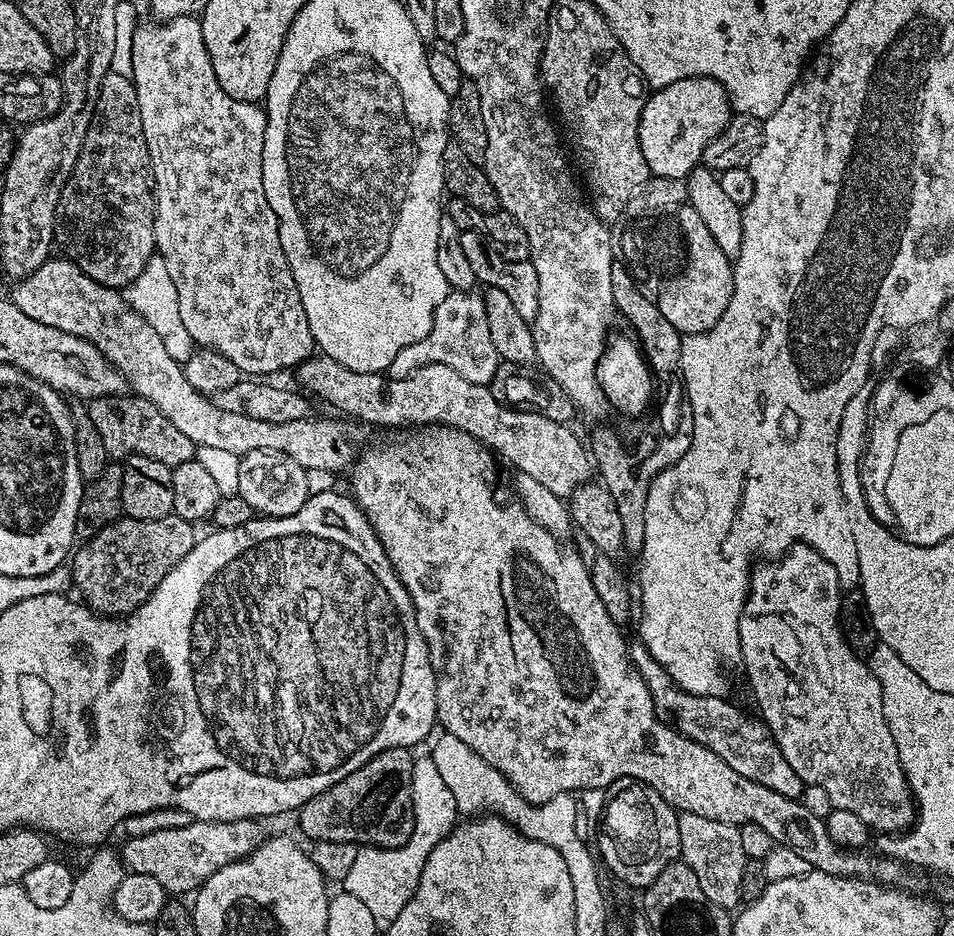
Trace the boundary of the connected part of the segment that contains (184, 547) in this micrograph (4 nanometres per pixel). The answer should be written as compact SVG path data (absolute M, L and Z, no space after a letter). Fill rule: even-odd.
M175 514L149 520L121 515L120 519L75 549L70 560L75 591L80 591L84 595L81 596L83 603L101 616L129 616L146 602L146 598L150 598L158 582L162 582L162 578L166 578L166 574L170 574L170 570L194 550L198 532L192 528L195 528L193 521Z

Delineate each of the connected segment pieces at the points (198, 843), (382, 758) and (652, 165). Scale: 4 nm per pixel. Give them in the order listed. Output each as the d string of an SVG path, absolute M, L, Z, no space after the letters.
M193 820L192 824L178 829L155 830L154 833L141 837L125 839L124 848L122 847L122 863L128 872L150 874L150 878L162 882L164 891L169 894L180 894L176 892L192 894L218 870L222 870L222 866L234 860L243 860L261 844L262 835L260 836L258 825L256 820Z
M387 748L370 762L358 766L354 774L346 774L342 782L334 782L322 794L310 798L298 810L300 828L309 836L309 841L350 842L357 846L394 848L403 844L412 831L412 779L414 778L414 756L407 748Z
M691 76L655 89L642 106L642 118L638 122L638 142L649 173L671 180L688 177L690 170L701 167L706 146L726 130L733 115L722 82L714 78Z

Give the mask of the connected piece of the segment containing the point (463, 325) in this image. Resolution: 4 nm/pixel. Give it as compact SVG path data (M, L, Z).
M452 290L446 298L442 298L438 310L434 310L430 334L426 334L422 342L414 342L414 346L398 350L394 362L390 362L387 375L397 380L414 374L422 366L441 364L458 370L458 374L470 382L491 385L500 363L501 358L494 350L494 342L490 338L490 325L486 323L483 295L476 290Z

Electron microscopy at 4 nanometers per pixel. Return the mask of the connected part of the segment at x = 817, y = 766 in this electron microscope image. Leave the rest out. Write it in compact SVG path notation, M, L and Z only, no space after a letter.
M793 544L783 556L760 562L753 567L748 578L748 597L740 615L740 660L744 664L744 672L748 675L748 684L752 687L752 696L760 707L759 719L768 725L768 730L782 750L786 762L794 766L794 774L809 785L817 784L828 795L832 808L850 810L850 814L858 814L865 826L876 834L899 834L916 823L916 801L908 785L906 774L902 770L902 762L898 758L898 746L894 746L894 734L890 734L890 726L886 726L886 718L882 710L882 686L878 686L878 678L868 668L867 663L853 652L848 641L844 639L844 630L840 626L840 602L842 589L838 570L818 554L809 544Z

